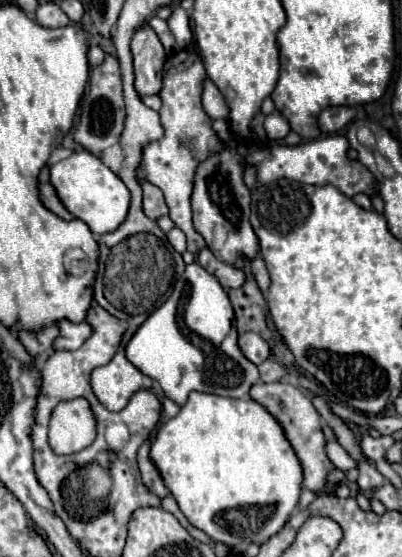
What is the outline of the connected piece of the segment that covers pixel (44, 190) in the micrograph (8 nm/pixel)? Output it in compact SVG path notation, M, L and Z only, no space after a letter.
M41 184L39 186L39 200L41 200L41 204L47 208L47 210L51 210L55 216L59 216L61 220L71 220L73 218L73 214L69 214L69 210L61 204L61 200L57 198L57 194L55 194L55 190L53 190L53 186L51 184Z

